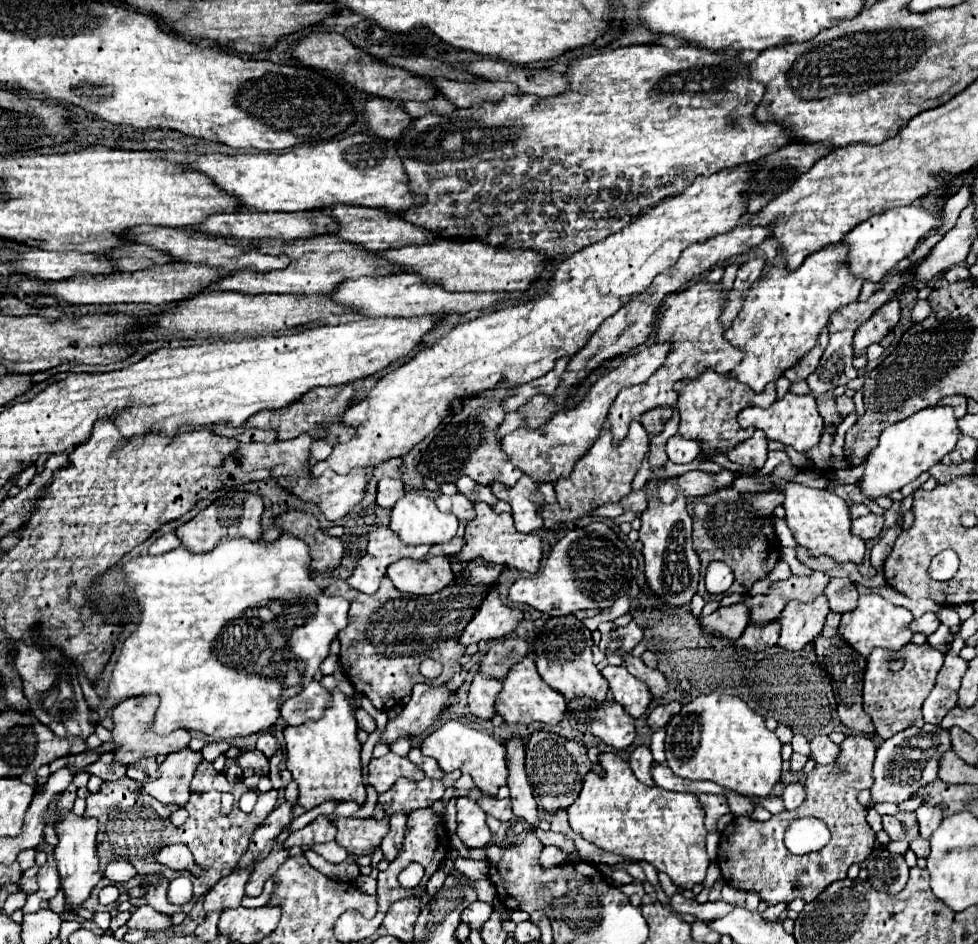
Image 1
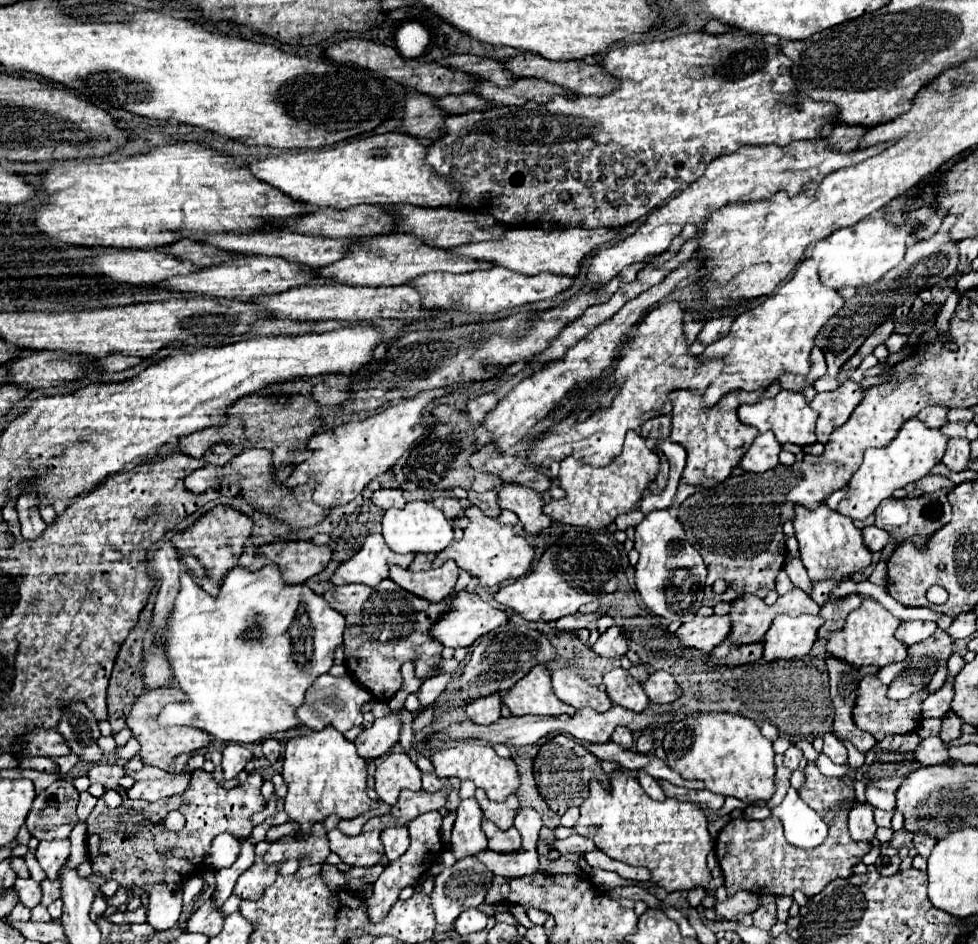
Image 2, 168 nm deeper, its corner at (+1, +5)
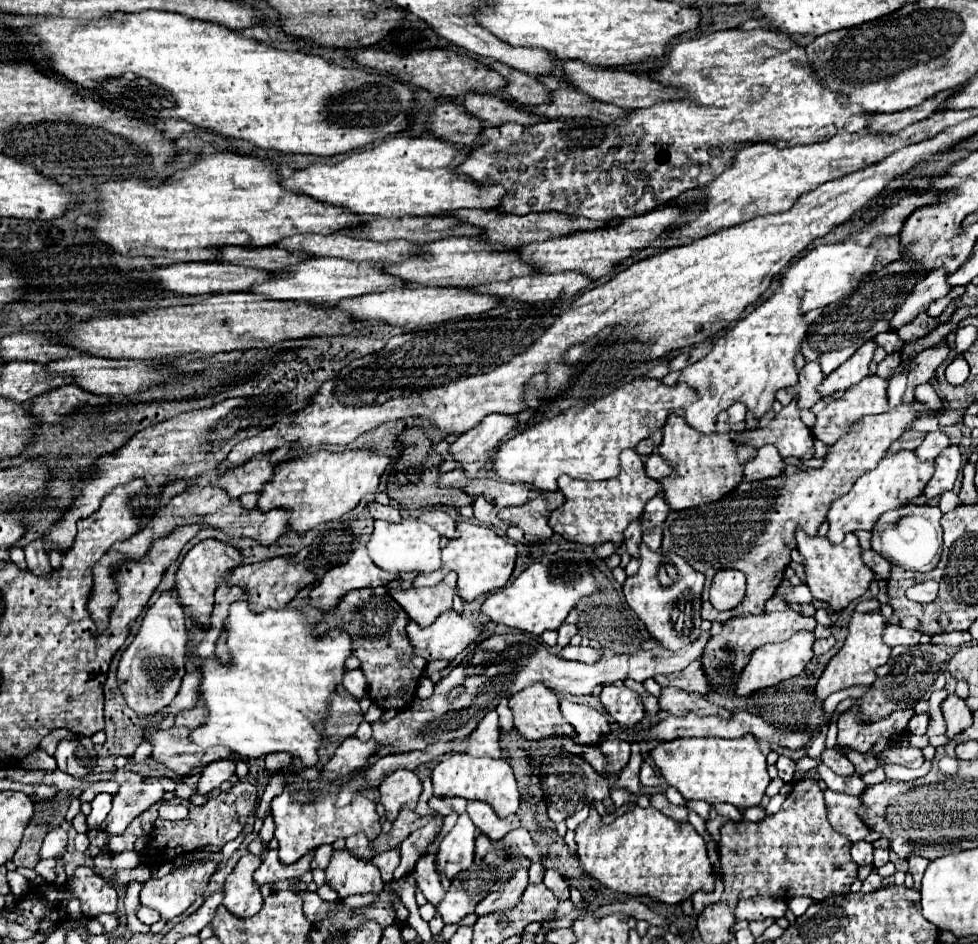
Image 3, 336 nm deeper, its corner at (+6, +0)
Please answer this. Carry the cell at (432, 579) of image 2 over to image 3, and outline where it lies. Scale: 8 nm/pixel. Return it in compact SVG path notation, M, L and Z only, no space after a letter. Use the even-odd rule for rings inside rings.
M448 572L444 580L432 588L392 588L390 594L398 604L402 604L410 620L418 622L420 626L428 626L442 610L452 608L452 596L456 594L456 574Z

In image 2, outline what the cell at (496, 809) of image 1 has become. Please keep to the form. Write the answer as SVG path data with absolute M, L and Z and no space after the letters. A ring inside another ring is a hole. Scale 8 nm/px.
M477 789L475 799L477 799L477 803L481 805L485 817L487 817L489 821L493 821L499 829L507 831L509 827L513 827L515 813L517 813L519 807L521 807L521 805L519 805L519 799L517 799L515 795L511 795L511 797L509 797L507 801L503 801L503 803L497 803L497 801L491 801L491 799L485 795L483 789Z

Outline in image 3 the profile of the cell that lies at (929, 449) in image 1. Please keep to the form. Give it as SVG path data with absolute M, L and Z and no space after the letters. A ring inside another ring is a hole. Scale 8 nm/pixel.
M900 450L894 454L886 454L874 470L864 472L854 482L854 486L848 494L844 494L832 502L832 506L828 510L828 522L830 522L828 540L838 544L838 542L842 542L844 534L848 534L848 532L872 530L874 522L880 518L880 514L884 514L886 510L898 508L898 506L906 504L910 498L922 494L924 486L932 478L932 474L934 474L934 462L920 460L914 450Z

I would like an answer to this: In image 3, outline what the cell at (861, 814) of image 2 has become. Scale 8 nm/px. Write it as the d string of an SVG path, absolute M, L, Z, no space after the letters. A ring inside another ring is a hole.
M858 840L852 844L852 858L858 864L872 864L872 852L874 852L874 846L866 840Z

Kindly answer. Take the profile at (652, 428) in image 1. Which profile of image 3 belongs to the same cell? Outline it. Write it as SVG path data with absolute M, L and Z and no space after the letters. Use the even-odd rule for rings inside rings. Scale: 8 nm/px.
M656 430L656 434L654 434L654 436L650 436L650 438L642 440L642 442L636 446L636 452L638 452L638 454L642 454L642 456L648 456L648 454L656 452L656 448L660 446L660 442L662 442L662 430Z

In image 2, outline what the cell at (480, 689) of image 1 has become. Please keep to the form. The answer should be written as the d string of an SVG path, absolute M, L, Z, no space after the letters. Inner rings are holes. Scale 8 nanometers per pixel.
M497 693L489 695L489 697L483 697L483 699L477 699L477 701L473 701L473 703L469 703L465 707L467 717L473 723L477 723L477 725L491 725L491 723L495 723L501 717L499 709L501 709L501 699L499 699Z

